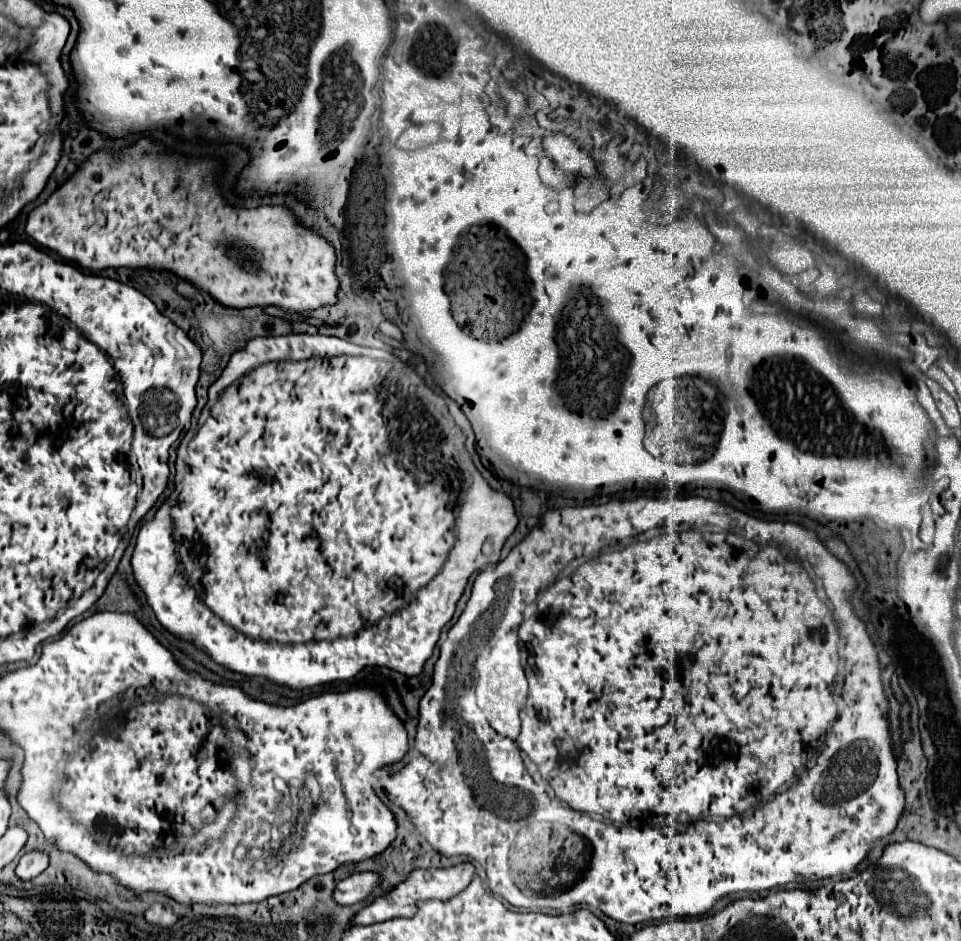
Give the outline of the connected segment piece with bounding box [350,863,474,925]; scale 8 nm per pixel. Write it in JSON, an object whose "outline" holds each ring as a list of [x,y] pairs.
{"outline":[[[460,863],[460,865],[454,865],[454,867],[414,869],[394,889],[390,889],[388,893],[376,897],[370,905],[360,909],[352,917],[350,925],[372,925],[372,923],[382,923],[382,921],[396,919],[396,917],[412,917],[416,913],[416,903],[420,899],[440,899],[440,901],[446,901],[446,899],[454,897],[456,893],[460,893],[460,889],[466,889],[470,885],[470,881],[472,881],[472,875],[474,875],[474,865],[472,863]]]}

